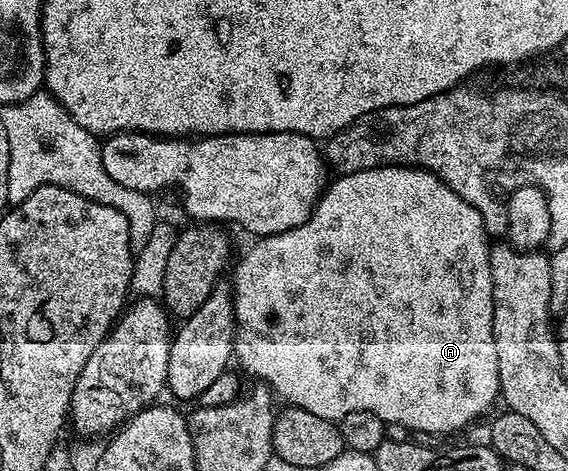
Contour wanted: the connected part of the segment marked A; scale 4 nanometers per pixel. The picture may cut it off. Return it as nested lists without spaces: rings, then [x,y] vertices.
[[[390,164],[387,168],[371,168],[362,170],[358,174],[349,176],[336,176],[335,179],[325,187],[324,195],[316,201],[316,209],[310,214],[302,226],[294,230],[286,230],[282,234],[266,236],[255,241],[256,245],[241,258],[236,264],[236,273],[230,279],[232,289],[232,305],[236,311],[236,347],[234,349],[235,359],[240,359],[240,364],[252,376],[257,376],[257,381],[263,382],[277,397],[280,396],[291,407],[310,410],[310,414],[318,414],[318,418],[326,418],[333,422],[339,422],[346,418],[346,414],[354,414],[354,410],[366,410],[370,414],[378,414],[385,425],[392,426],[397,424],[400,428],[409,428],[412,432],[456,432],[459,428],[464,428],[467,424],[472,424],[495,400],[500,396],[500,375],[498,374],[498,354],[494,350],[494,334],[492,333],[492,323],[494,322],[494,286],[492,285],[492,271],[490,270],[490,254],[492,253],[492,244],[486,226],[482,222],[482,214],[470,206],[446,182],[442,182],[432,172],[425,168],[410,168],[399,164]]]

